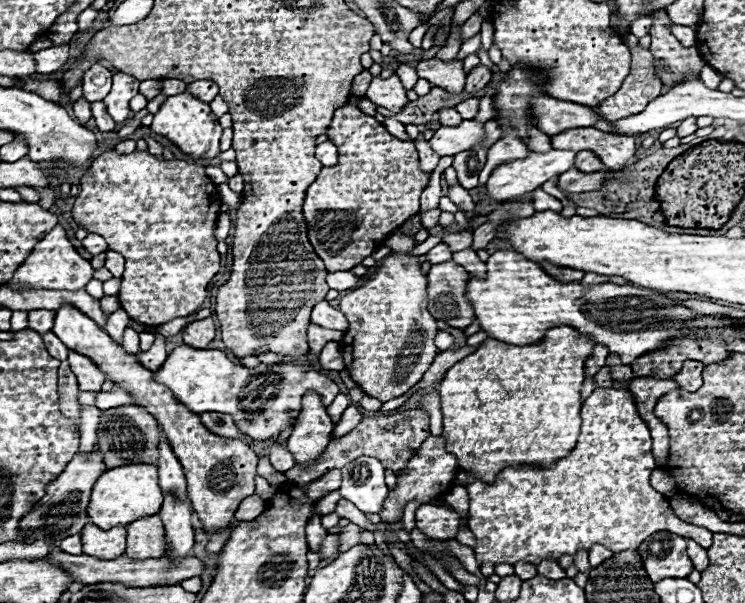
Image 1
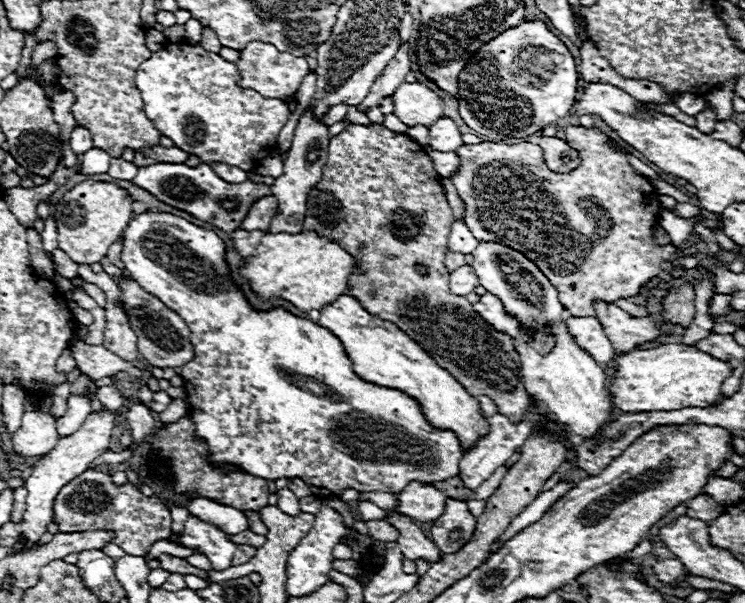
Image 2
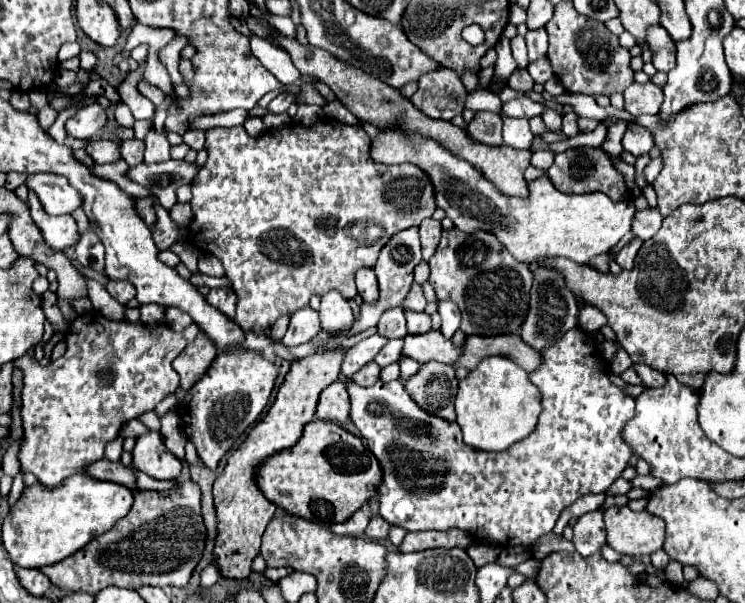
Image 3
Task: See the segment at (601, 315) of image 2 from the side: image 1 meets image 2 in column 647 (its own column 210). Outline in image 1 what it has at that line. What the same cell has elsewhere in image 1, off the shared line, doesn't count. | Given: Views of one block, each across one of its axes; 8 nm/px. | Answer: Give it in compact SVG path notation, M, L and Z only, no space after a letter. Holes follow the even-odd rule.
M204 318L188 324L182 334L184 334L184 344L194 348L206 348L216 336L216 326L212 318Z

